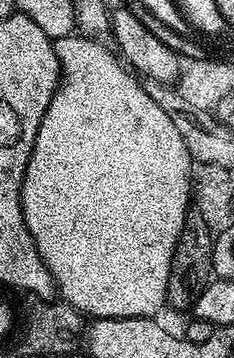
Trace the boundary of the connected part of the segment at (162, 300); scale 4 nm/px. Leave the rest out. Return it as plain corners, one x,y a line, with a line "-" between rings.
71,33
55,40
56,55
60,58
60,86
57,87
54,97
50,101
50,105
46,109
46,113
42,117
42,125
38,129
36,134
36,140
32,146
32,152
28,158
28,164
26,165
26,171
24,173
24,180
20,186
20,204
22,205
22,217
26,221
26,229
30,233
30,237
34,241
34,245
38,249
38,253
42,257
42,261
50,269
52,274
52,280
56,282
56,289
59,298
63,302
68,303
70,306
76,308
77,311
83,313
88,317
95,317
97,319
113,319
114,317
138,317
139,319
146,319
149,317
159,316
160,310
165,310
167,304
167,281
171,275
171,259
172,254
175,253
175,245
180,237
180,232
184,230
184,216
186,215
190,206
190,184
192,182
192,170
194,162
191,156
188,155
186,145
183,144
182,137
178,135
178,131
174,129
174,124
170,121
170,118
166,115
165,110
161,108
154,101
150,94
147,93
145,84
141,82
139,78
125,64
122,62
121,56
117,54
115,50
113,52
104,43
99,43
99,38
85,37
80,33

